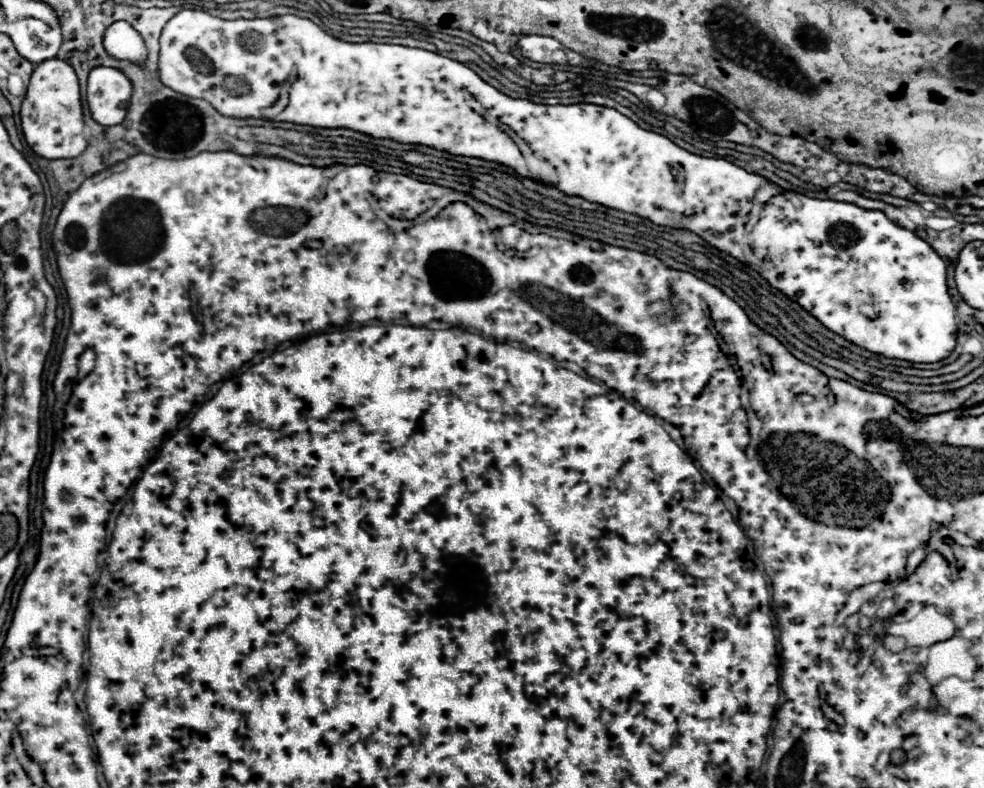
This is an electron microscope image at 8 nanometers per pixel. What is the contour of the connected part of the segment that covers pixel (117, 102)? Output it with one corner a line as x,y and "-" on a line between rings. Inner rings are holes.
96,67
88,75
90,89
86,89
86,101
92,119
100,125
118,125
126,111
124,103
132,93
130,81
112,67

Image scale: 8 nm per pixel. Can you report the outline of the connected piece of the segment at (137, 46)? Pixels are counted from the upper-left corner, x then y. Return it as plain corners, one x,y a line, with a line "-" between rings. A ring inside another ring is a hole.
114,21
104,31
104,49
110,57
120,61
132,61
136,65
144,65
148,59
148,51
140,33
128,21

